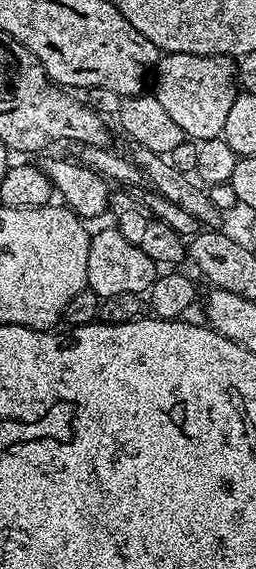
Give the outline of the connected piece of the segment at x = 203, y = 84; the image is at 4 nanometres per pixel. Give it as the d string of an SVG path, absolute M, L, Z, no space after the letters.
M166 53L159 58L157 74L160 105L164 105L168 117L180 125L182 132L195 141L219 138L232 101L240 94L235 60L229 55Z

